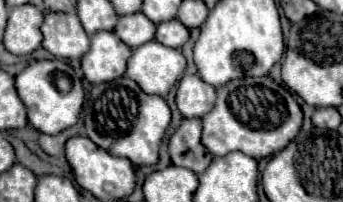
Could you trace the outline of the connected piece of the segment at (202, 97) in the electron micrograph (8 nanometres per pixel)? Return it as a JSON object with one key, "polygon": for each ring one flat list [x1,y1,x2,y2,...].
{"polygon":[[184,75,178,83,176,105,182,117,204,117,208,109,216,103,216,91,212,85,204,83,198,75]]}

